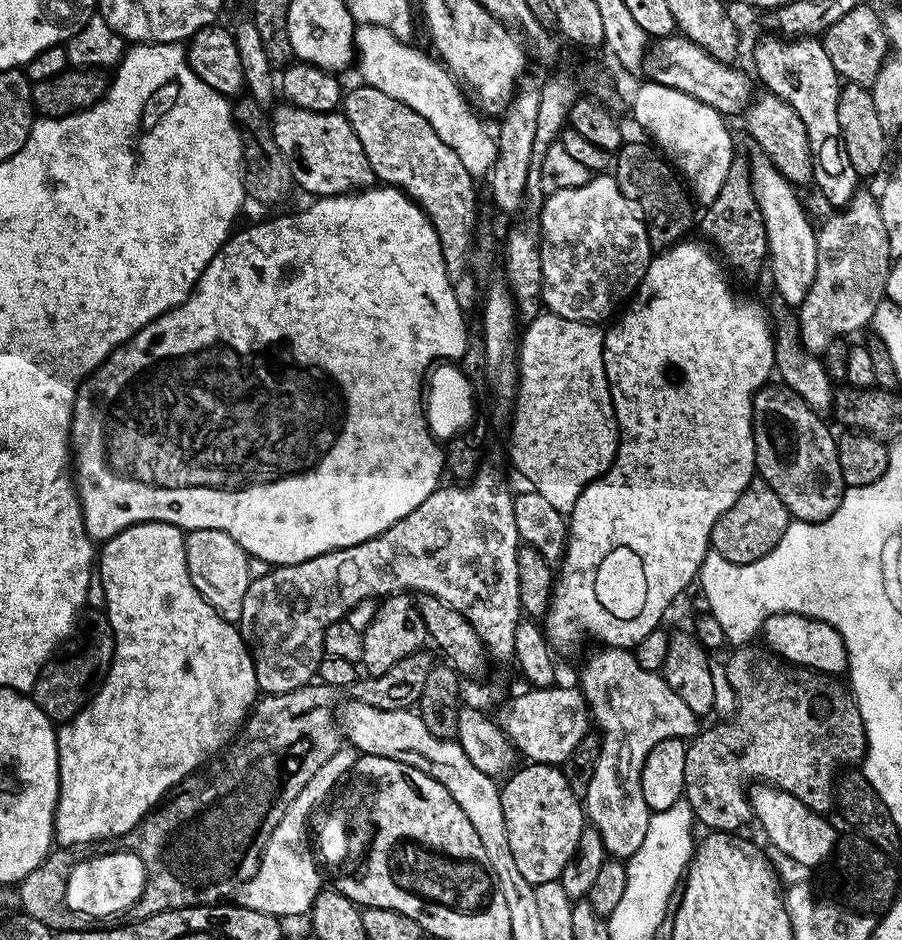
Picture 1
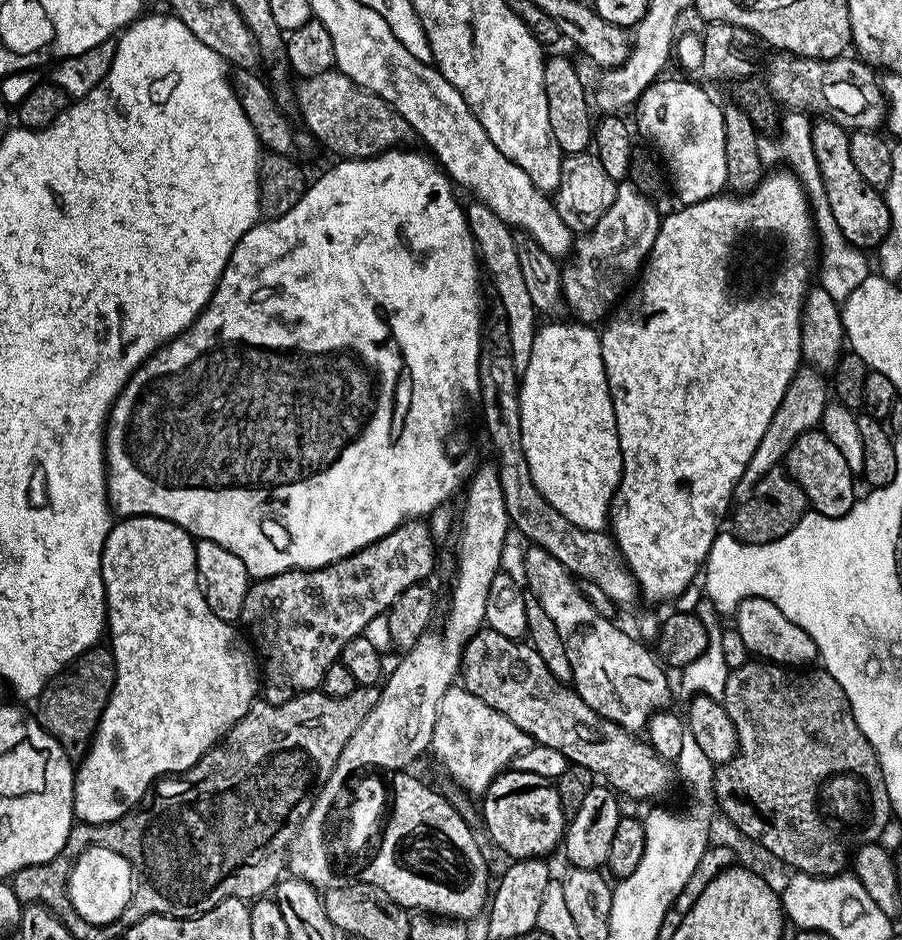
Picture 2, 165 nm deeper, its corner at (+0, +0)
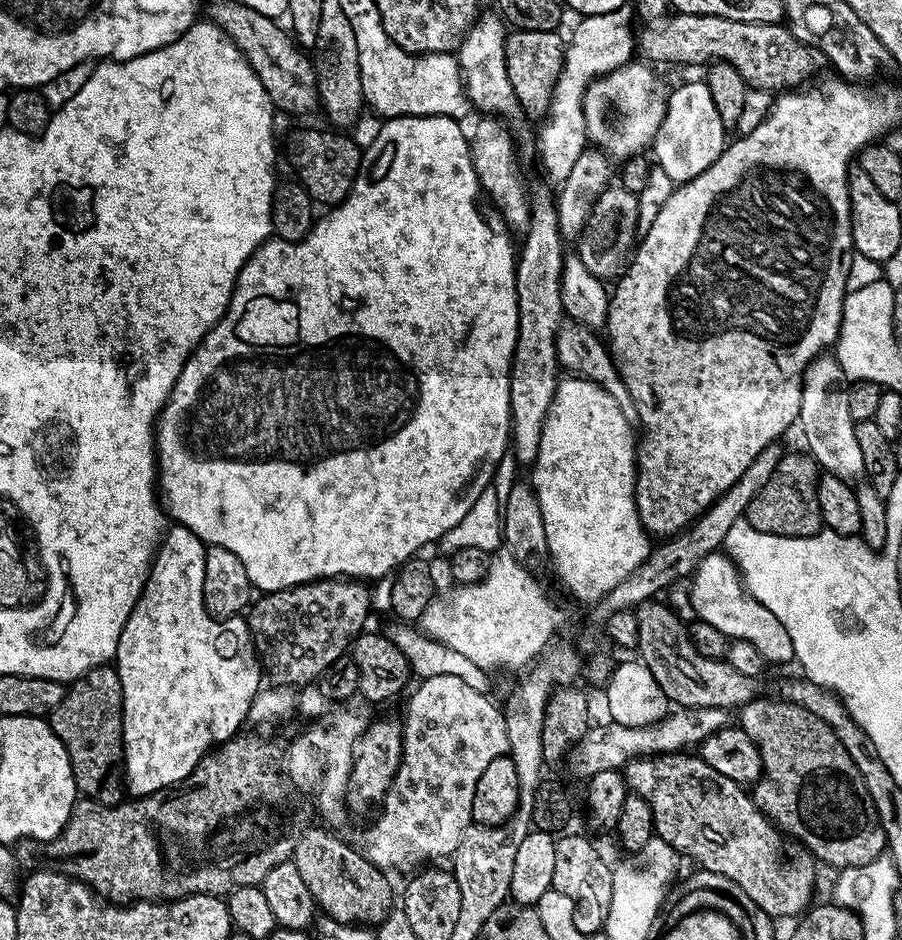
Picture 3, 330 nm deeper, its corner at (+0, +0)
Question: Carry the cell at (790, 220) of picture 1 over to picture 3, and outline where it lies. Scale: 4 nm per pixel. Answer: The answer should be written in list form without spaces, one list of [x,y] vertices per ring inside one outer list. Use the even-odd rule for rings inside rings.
[[[821,354],[808,364],[804,372],[798,428],[804,431],[807,451],[825,473],[849,482],[863,477],[862,449],[858,446],[856,421],[850,418],[846,377],[835,355]]]

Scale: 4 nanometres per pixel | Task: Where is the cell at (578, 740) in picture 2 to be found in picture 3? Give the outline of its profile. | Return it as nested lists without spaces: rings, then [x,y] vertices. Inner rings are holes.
[[[669,752],[662,756],[631,760],[624,765],[622,771],[629,789],[650,802],[656,835],[665,840],[681,857],[689,856],[700,863],[698,865],[701,869],[730,878],[735,887],[740,888],[773,918],[796,918],[808,911],[813,903],[812,891],[816,888],[818,861],[804,844],[785,836],[741,785],[710,770],[710,766],[706,766],[699,755],[684,752]]]

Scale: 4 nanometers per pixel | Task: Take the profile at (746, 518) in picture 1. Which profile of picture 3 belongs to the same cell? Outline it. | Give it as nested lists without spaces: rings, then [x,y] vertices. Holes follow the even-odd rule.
[[[785,451],[784,457],[778,462],[774,474],[770,474],[770,482],[758,490],[758,494],[750,502],[746,519],[754,530],[766,534],[778,534],[790,538],[812,536],[821,531],[824,515],[818,502],[818,486],[822,469],[807,451]]]

